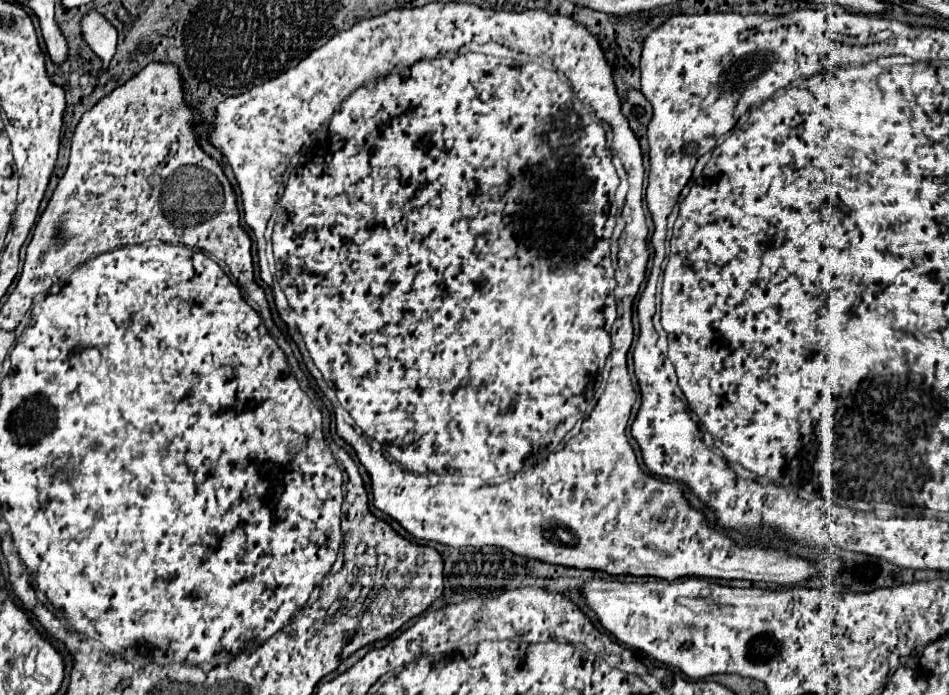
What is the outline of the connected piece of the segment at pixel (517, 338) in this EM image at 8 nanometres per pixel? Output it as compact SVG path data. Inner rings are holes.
M427 4L427 6L421 6L421 8L399 8L399 10L389 10L389 12L387 12L387 14L383 14L383 16L375 16L375 18L369 18L369 20L361 20L361 22L357 22L357 24L355 24L355 26L353 26L353 28L349 28L349 30L345 30L345 32L339 32L339 34L337 34L337 36L333 36L333 38L331 38L331 40L329 40L329 42L327 42L327 44L323 44L323 46L321 46L321 48L317 48L317 50L315 50L315 52L313 52L313 54L309 54L309 58L305 58L305 60L301 60L301 62L299 62L299 64L297 64L297 66L295 66L295 68L289 68L289 70L287 70L287 72L283 72L283 74L281 74L281 76L277 76L277 78L273 78L273 80L267 80L267 82L265 82L265 84L261 84L261 86L255 86L255 88L251 88L251 90L247 90L247 92L243 92L243 94L241 94L241 96L235 96L235 98L229 98L229 100L225 100L225 102L221 102L221 104L219 104L219 106L217 106L217 118L215 118L215 128L213 128L213 136L211 136L211 142L213 142L213 144L215 144L215 146L217 146L217 148L219 148L219 150L221 150L221 152L223 152L223 156L227 156L227 160L229 160L229 164L231 164L231 168L233 168L233 172L235 172L235 178L237 178L237 184L239 184L239 190L241 190L241 198L243 198L243 212L245 212L245 222L247 222L247 226L249 226L249 228L251 228L251 230L253 230L253 232L255 232L255 236L257 236L257 248L259 248L259 250L257 250L257 252L259 252L259 268L261 268L261 278L263 278L263 282L265 282L265 284L269 284L269 286L273 286L273 282L275 282L275 264L273 264L273 252L275 252L275 262L277 262L277 282L279 282L279 286L281 286L281 288L283 288L283 292L285 292L285 294L283 294L283 292L279 292L279 294L275 294L275 304L277 304L277 310L279 310L279 314L281 314L281 318L283 318L283 320L285 320L285 322L291 322L291 320L289 320L289 308L291 308L291 312L293 312L293 314L295 314L295 320L297 320L297 328L299 328L299 332L301 332L301 334L303 334L303 340L305 340L305 344L307 344L307 350L309 350L309 354L311 354L311 358L313 358L313 362L315 362L315 366L317 366L317 368L319 368L319 370L321 370L321 374L323 374L323 378L325 378L325 382L327 382L327 384L329 384L329 386L331 386L331 388L333 388L333 390L335 390L335 394L337 394L337 400L339 400L339 402L341 402L341 404L339 404L339 412L335 412L335 416L337 416L337 434L339 434L339 436L341 436L341 438L343 438L343 440L345 440L345 442L349 442L349 444L351 444L351 446L353 446L353 448L355 448L355 452L357 452L357 458L359 458L359 462L361 462L361 464L363 464L363 466L365 466L365 468L367 468L367 472L369 472L369 476L371 476L371 482L373 482L373 498L375 498L375 506L377 506L377 508L379 508L379 510L383 510L383 512L385 512L385 514L389 514L389 516L391 516L391 518L395 518L395 520L397 520L397 522L399 522L399 524L401 524L401 526L403 526L403 528L405 528L405 530L407 530L407 532L409 532L409 534L411 534L411 536L413 536L413 538L417 538L417 540L433 540L433 542L441 542L441 544L449 544L449 546L455 546L455 548L459 548L459 546L499 546L499 548L507 548L507 550L511 550L511 552L517 552L517 554L521 554L521 556L523 556L523 557L525 557L525 558L527 558L527 559L528 559L528 560L529 560L529 559L536 559L536 560L543 560L543 562L549 562L549 564L563 564L563 566L573 566L573 568L591 568L591 570L603 570L603 572L607 572L607 574L613 574L613 576L617 576L617 574L633 574L633 576L657 576L657 578L665 578L665 580L669 580L669 582L673 582L673 580L677 580L677 578L681 578L681 576L705 576L705 578L745 578L745 580L753 580L753 582L767 582L767 584L771 584L771 582L777 582L777 584L795 584L795 582L801 582L801 580L807 580L807 578L811 578L811 576L817 576L817 572L823 572L823 574L825 574L825 576L827 576L827 578L833 578L833 580L835 580L835 578L837 578L837 574L839 574L839 570L841 570L841 568L843 568L843 562L841 562L841 560L839 560L839 556L837 556L837 554L835 554L835 552L833 552L833 550L831 550L831 548L829 548L829 550L827 550L827 554L825 554L825 556L823 556L823 558L821 558L821 560L815 560L815 562L809 562L809 560L803 560L803 558L789 558L789 556L787 556L787 554L783 554L783 552L779 552L779 550L767 550L767 548L763 548L763 546L745 546L745 548L741 548L741 546L737 546L737 544L733 544L733 540L731 540L731 538L729 538L729 536L727 536L727 534L725 534L725 532L721 532L721 530L713 530L713 528L711 528L711 526L709 526L709 524L707 524L707 522L705 522L705 518L703 518L703 514L701 514L701 512L697 512L697 510L693 510L693 508L691 508L691 506L689 506L689 504L687 504L687 500L685 500L685 498L683 498L683 492L681 492L681 488L679 488L679 484L677 484L677 482L663 482L663 480L659 480L659 478L655 478L655 476L651 476L651 474L647 474L647 472L643 472L643 470L641 470L641 468L639 468L639 464L637 464L637 458L636 458L636 455L635 455L635 452L633 452L633 448L631 448L631 444L629 444L629 440L627 440L627 436L625 436L625 426L627 426L627 420L629 420L629 412L631 412L631 406L633 406L633 404L635 404L635 390L633 390L633 384L631 384L631 380L629 380L629 372L627 372L627 360L625 360L625 356L627 356L627 348L629 348L629 346L631 346L631 342L633 342L633 324L631 324L631 312L633 312L633 300L635 300L635 296L637 296L637 292L639 292L639 286L641 286L641 282L643 282L643 280L645 280L645 268L647 268L647 260L649 260L649 252L647 252L647 244L645 244L645 236L647 236L647 234L648 234L648 228L647 228L647 225L646 225L646 219L645 219L645 212L644 212L644 210L643 210L643 172L645 172L645 170L643 170L643 164L641 164L641 162L643 162L643 160L641 160L641 148L639 148L639 142L637 142L637 138L635 138L635 134L633 134L633 132L631 132L631 128L629 128L629 122L627 122L627 118L625 118L625 116L623 116L623 114L619 114L619 112L621 112L621 102L619 102L619 96L617 96L617 92L615 92L615 84L613 84L613 78L611 78L611 68L609 68L609 64L607 64L607 62L605 62L605 56L603 56L603 52L601 52L601 48L599 48L599 44L597 44L597 40L595 40L595 36L591 36L591 34L589 34L589 32L587 32L587 28L585 28L585 26L581 26L581 24L577 24L577 22L573 22L573 20L571 20L571 18L567 18L567 16L559 16L559 14L547 14L547 12L545 12L545 10L529 10L529 12L521 12L521 14L517 14L517 12L497 12L497 10L483 10L483 8L477 8L477 6L471 6L471 4ZM471 42L477 42L477 44L479 44L479 46L481 46L481 44L485 44L485 42L497 42L497 44L500 44L500 45L503 45L503 46L505 46L505 47L506 47L506 46L507 46L507 48L508 48L508 49L507 49L507 58L498 58L498 57L496 57L496 56L491 56L491 55L489 55L489 54L484 54L484 53L481 53L481 52L467 52L467 51L471 51L471 48L469 48L469 44L471 44ZM514 52L515 52L515 53L521 53L521 54L524 54L524 55L525 55L525 56L527 56L527 58L528 58L528 57L529 57L529 59L530 59L530 60L527 60L527 62L522 62L522 61L521 61L521 54L520 54L520 57L518 57L518 59L517 59L517 60L515 60L515 58L513 58L513 55L514 55ZM349 86L359 86L359 88L355 88L355 90L353 90L353 92L351 92L351 94L349 94ZM299 148L301 148L301 160L299 160L299 164L297 164L297 168L295 168L295 172L293 172L293 174L291 174L291 178L289 178L289 182L287 182L287 186L285 186L285 190L283 190L283 196L281 196L281 200L279 200L279 186L281 186L281 180L283 180L283 172L285 172L285 170L287 170L287 166L289 166L289 162L291 162L291 156L295 156L295 154L297 154L297 152L299 152ZM611 154L615 154L615 156L619 156L619 159L620 159L620 160L621 160L621 163L622 163L622 165L623 165L623 168L624 168L624 169L625 169L625 170L627 170L627 176L629 176L629 192L627 192L627 200L625 200L625 204L623 204L623 210L621 210L621 218L623 218L623 220L625 220L625 230L623 230L623 234L621 234L621 240L619 240L619 268L617 268L617 272L615 272L615 270L613 270L613 266L611 266L611 258L609 258L609 254L611 254L611 252L609 252L609 240L611 240L611 232L613 232L613 226L615 226L615 214L617 214L617 206L615 206L615 190L617 190L617 186L619 186L619 176L617 176L617 172L615 172L615 168L613 168L613 164L611 164ZM277 200L279 200L279 204L281 204L281 208L283 208L283 214L281 214L281 216L279 216L279 220L277 220L277 224L275 224L275 230L273 230L273 252L269 252L269 248L267 248L267 240L265 240L265 236L263 236L263 234L265 234L265 228L267 228L267 222L269 222L269 218L271 218L271 212L273 212L273 208L275 208L275 204L277 204ZM613 272L615 272L615 280L617 280L617 286L615 286L615 300L617 300L617 310L615 310L615 304L613 304ZM607 356L609 356L609 360L611 360L611 372L609 372L609 382L607 382L607 388L605 388L605 392L603 392L603 394L601 394L601 396L600 396L600 398L599 398L599 399L598 399L598 400L597 400L597 404L595 404L595 401L593 401L593 396L595 396L595 390L597 390L597 386L599 386L599 382L601 382L601 370L603 370L603 366L605 366L605 360L607 360ZM587 404L588 404L588 405L589 405L589 406L588 406L588 407L587 407L587 409L588 409L588 410L589 410L589 411L588 411L588 412L589 412L589 413L591 413L591 414L589 414L589 415L588 415L588 416L587 416L587 417L586 417L586 418L584 418L584 419L583 419L583 422L582 422L582 419L580 419L580 420L579 420L579 418L583 418L583 416L585 416L585 406L587 406ZM557 444L559 444L559 445L558 445L558 446L565 446L565 448L563 448L563 450L559 450L559 452L555 452L555 454L549 454L549 452L553 452L553 450L555 450L555 446L557 446Z

